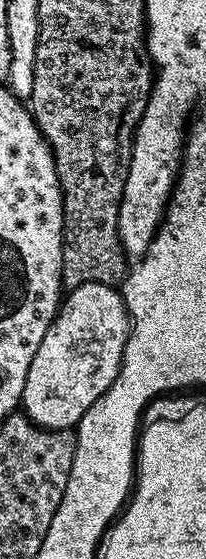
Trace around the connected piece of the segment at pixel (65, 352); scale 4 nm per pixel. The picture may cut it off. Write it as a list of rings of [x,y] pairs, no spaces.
[[[82,283],[70,288],[62,296],[59,311],[29,364],[21,400],[22,414],[48,431],[74,428],[89,405],[113,385],[130,332],[131,318],[118,286]]]

